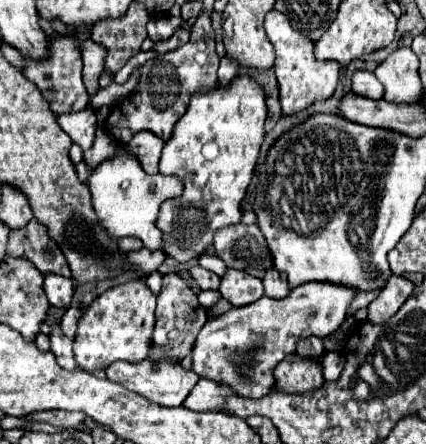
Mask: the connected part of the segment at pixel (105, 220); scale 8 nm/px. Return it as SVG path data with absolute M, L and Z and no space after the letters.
M116 151L116 155L94 169L88 179L92 193L92 205L100 223L116 239L138 237L144 247L160 249L160 231L156 227L156 217L160 203L168 197L178 197L182 193L182 181L174 175L148 175L142 171L138 159L126 151Z

